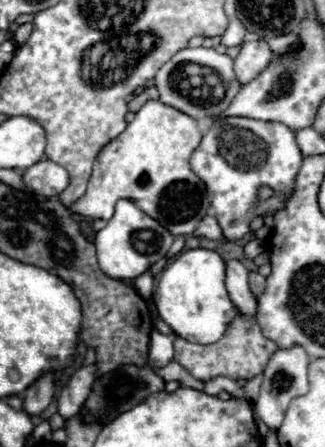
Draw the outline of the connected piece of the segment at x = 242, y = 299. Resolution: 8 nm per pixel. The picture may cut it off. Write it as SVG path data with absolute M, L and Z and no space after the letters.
M240 260L226 262L226 290L230 294L230 300L242 314L256 314L258 300L250 292L248 270Z

